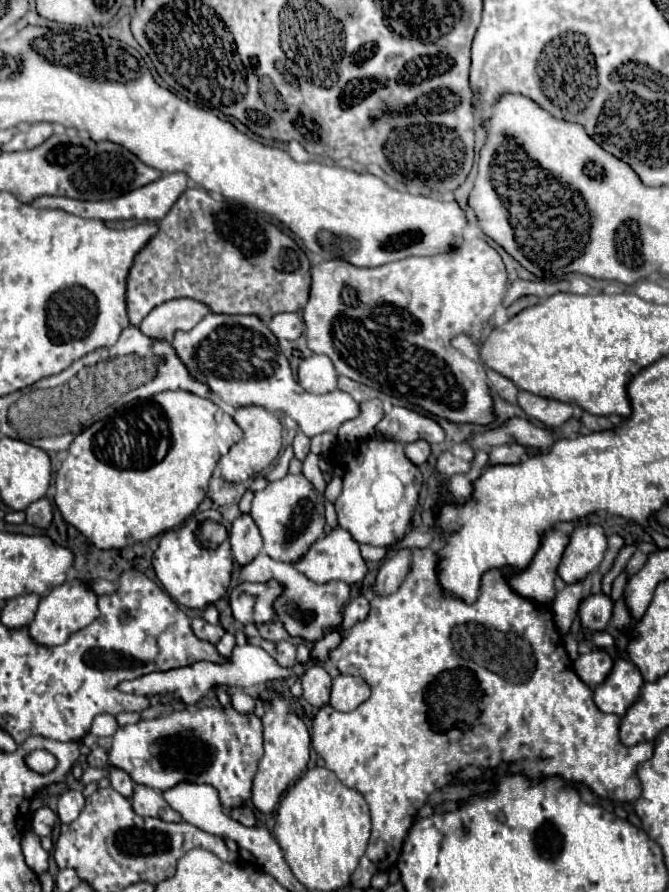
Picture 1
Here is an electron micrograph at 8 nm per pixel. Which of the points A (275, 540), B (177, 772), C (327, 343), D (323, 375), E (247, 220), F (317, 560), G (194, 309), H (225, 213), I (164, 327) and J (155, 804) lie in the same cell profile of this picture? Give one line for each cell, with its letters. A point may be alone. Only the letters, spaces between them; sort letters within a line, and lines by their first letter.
A
B
C
D
E H
F
G I
J

